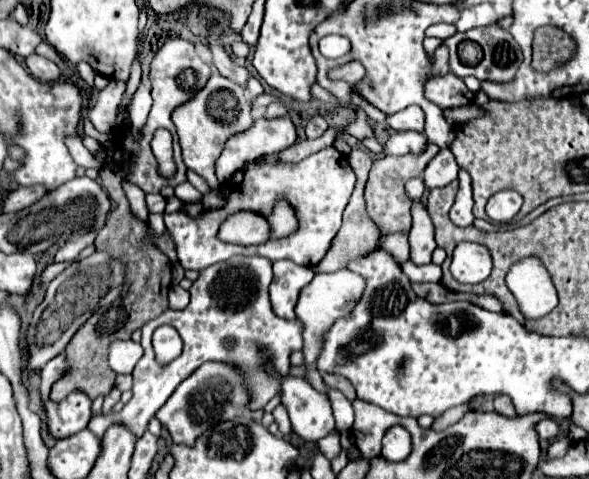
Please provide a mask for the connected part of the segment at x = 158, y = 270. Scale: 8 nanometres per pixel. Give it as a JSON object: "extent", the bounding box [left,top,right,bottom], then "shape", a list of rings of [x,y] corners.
{"extent":[51,166,171,402],"shape":[[[111,166],[103,168],[101,184],[107,190],[109,198],[113,200],[115,208],[109,214],[105,230],[97,234],[95,244],[97,244],[97,250],[107,250],[107,252],[111,252],[111,256],[123,258],[123,262],[127,264],[125,290],[123,290],[121,298],[115,304],[111,304],[109,308],[95,310],[95,314],[79,328],[79,332],[75,334],[71,344],[67,344],[65,352],[67,352],[69,372],[65,374],[65,378],[55,382],[53,392],[51,392],[53,402],[61,402],[73,390],[83,390],[91,400],[97,398],[99,394],[101,396],[109,394],[109,390],[113,388],[115,378],[117,378],[117,374],[107,364],[107,346],[109,346],[109,342],[113,342],[113,340],[131,340],[131,334],[137,328],[141,328],[147,320],[151,320],[151,318],[155,318],[155,316],[159,316],[161,312],[167,310],[167,292],[169,292],[169,284],[171,284],[169,258],[155,252],[155,250],[149,250],[145,246],[143,222],[127,206],[129,200],[125,198],[125,192],[121,188],[121,180],[123,178],[117,174],[117,170],[113,170]]]}

